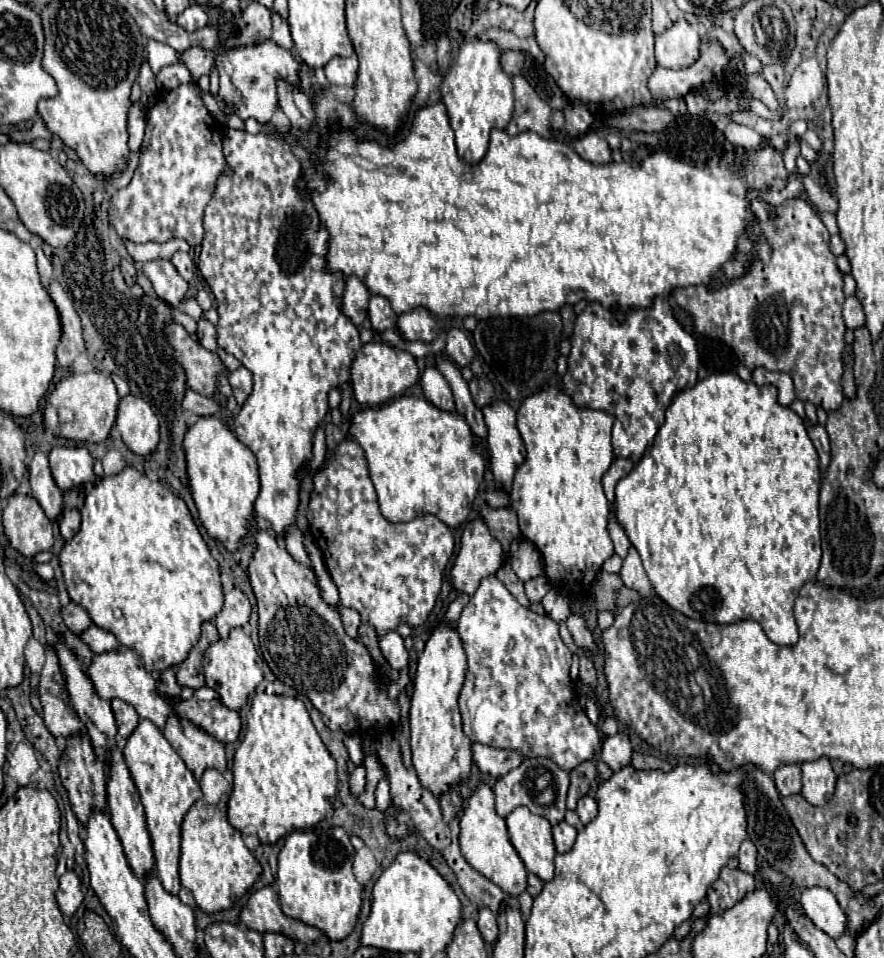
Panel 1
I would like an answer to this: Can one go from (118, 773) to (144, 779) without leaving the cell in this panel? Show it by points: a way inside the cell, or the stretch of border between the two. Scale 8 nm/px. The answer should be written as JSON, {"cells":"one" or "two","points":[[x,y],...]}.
{"cells":"two","points":[[121,747],[125,763],[135,782],[135,787],[137,787],[145,810],[147,829],[149,830],[155,858]]}

